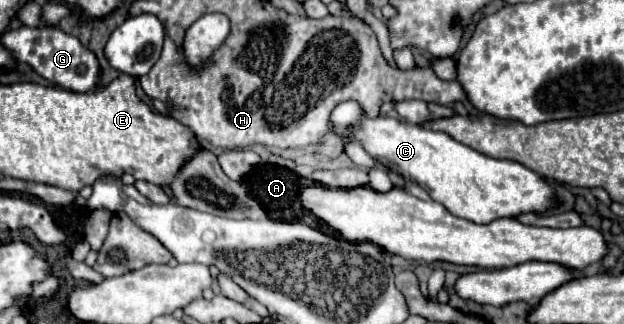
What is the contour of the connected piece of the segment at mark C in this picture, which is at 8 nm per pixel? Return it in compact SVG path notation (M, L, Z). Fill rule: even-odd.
M356 100L336 104L330 114L330 124L336 136L358 142L390 172L422 186L432 200L444 204L460 218L472 218L472 222L492 222L492 218L500 216L514 218L522 212L544 212L554 202L554 190L550 184L526 166L480 154L444 132L408 124L390 116L370 118Z

